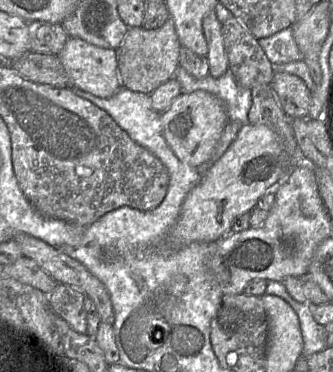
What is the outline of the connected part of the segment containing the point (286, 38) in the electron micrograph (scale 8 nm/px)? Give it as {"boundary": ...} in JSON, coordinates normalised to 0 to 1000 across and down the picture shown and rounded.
{"boundary":[[[874,73],[850,78],[811,99],[784,102],[775,113],[817,172],[910,161],[910,145],[895,129]]]}

